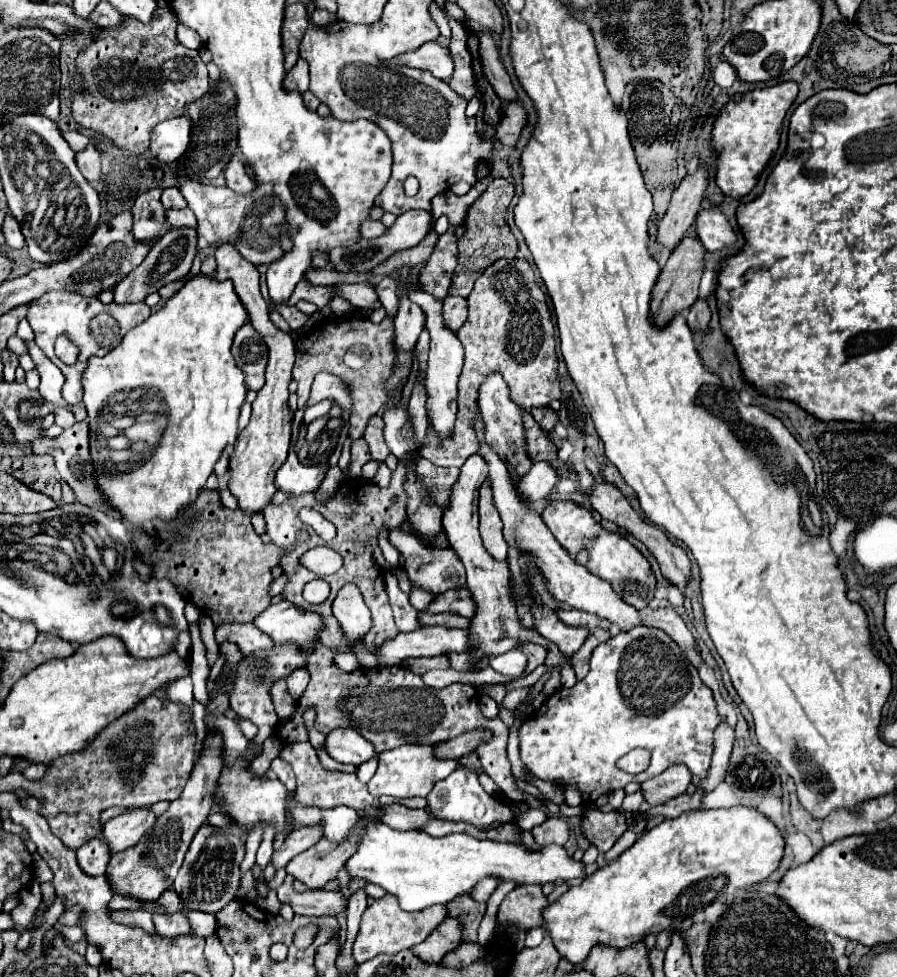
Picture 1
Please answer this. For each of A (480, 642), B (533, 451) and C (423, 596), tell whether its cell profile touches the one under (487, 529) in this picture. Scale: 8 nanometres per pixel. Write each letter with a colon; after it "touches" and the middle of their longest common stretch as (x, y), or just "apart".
A: touches (479, 530)
B: apart
C: apart

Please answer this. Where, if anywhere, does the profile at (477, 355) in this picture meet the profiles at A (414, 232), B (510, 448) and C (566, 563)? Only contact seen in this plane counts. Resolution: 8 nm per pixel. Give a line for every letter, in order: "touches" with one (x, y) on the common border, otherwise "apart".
A: apart
B: touches (507, 387)
C: touches (474, 431)

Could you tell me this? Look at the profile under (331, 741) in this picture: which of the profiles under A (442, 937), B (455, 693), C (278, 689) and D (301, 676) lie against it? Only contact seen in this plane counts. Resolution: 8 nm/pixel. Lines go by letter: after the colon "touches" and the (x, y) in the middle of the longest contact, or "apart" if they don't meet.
A: apart
B: touches (361, 735)
C: apart
D: apart

